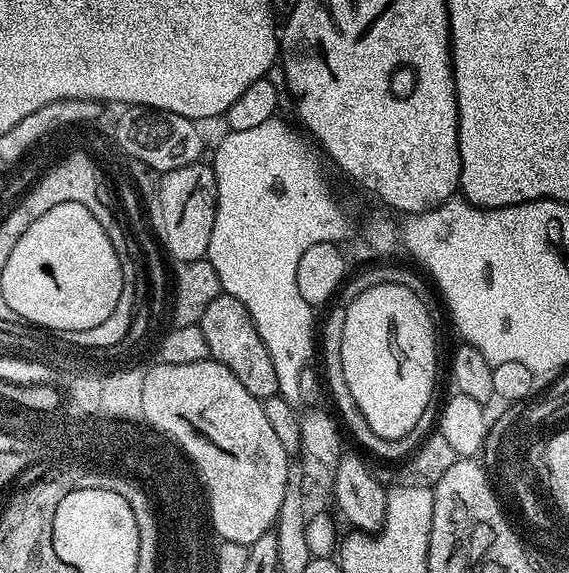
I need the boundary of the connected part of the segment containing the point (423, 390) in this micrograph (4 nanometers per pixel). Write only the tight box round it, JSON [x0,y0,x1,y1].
[341,284,437,434]

